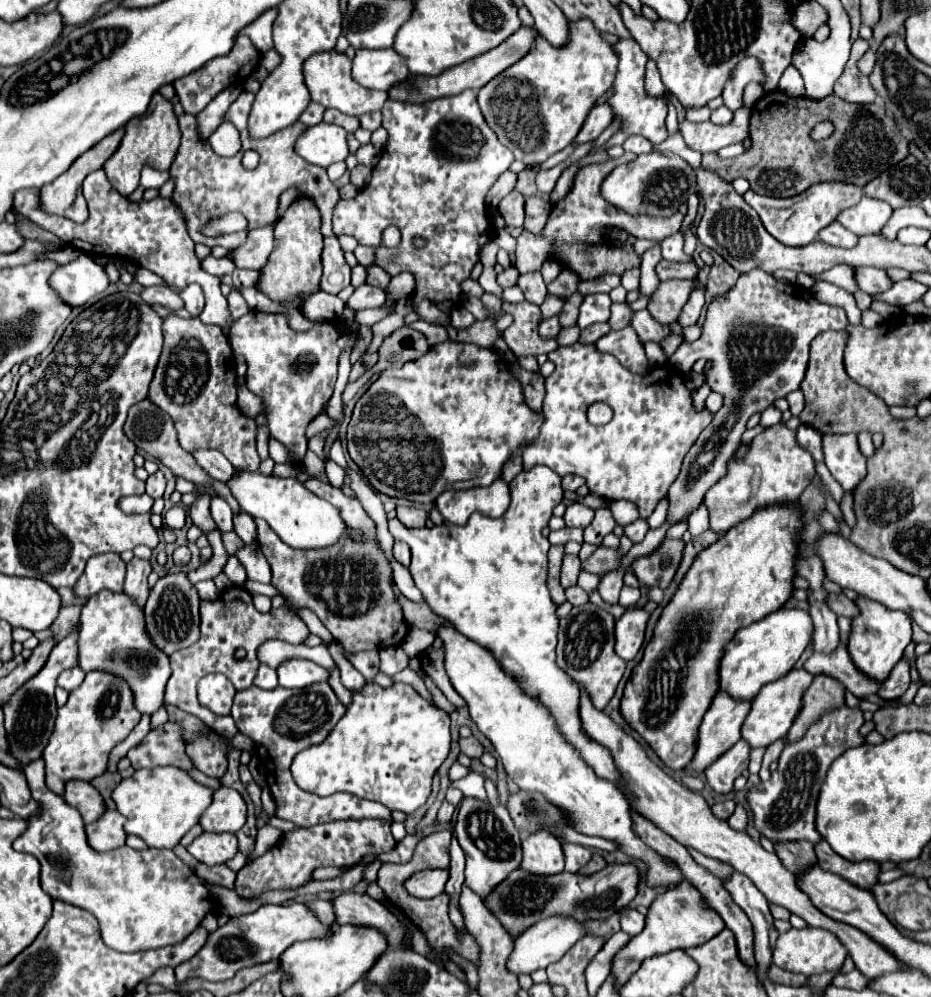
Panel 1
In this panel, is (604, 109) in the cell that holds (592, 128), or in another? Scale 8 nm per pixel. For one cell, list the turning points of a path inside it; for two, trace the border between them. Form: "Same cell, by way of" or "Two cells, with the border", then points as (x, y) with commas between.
Same cell, by way of (602, 119)

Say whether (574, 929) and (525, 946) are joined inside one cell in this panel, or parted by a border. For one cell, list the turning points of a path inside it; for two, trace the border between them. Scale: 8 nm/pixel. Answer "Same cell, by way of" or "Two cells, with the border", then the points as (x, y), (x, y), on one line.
Same cell, by way of (549, 941)

